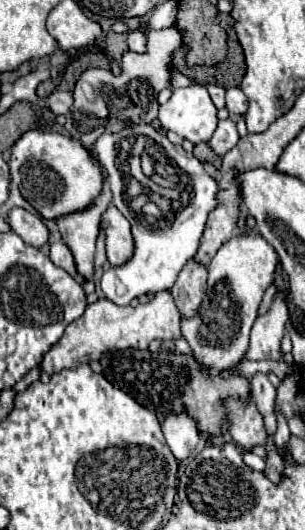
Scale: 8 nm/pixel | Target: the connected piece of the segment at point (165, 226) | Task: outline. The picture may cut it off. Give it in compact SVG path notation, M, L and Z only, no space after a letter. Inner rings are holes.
M132 125L132 127L126 127L122 129L120 133L102 133L98 139L96 139L96 153L98 153L98 159L102 163L102 167L106 169L108 173L108 183L110 183L110 189L114 193L114 203L116 207L122 211L124 217L128 217L130 225L132 225L132 235L134 235L134 257L122 265L122 267L110 267L104 275L102 275L102 291L108 299L112 299L114 303L118 305L128 305L134 297L140 297L140 295L150 295L150 293L160 293L160 291L168 291L178 273L182 271L182 267L186 265L186 261L190 257L194 257L196 253L196 245L200 243L200 233L204 231L204 225L206 225L206 217L208 213L218 205L218 189L216 189L216 181L204 173L200 161L190 153L190 151L184 151L180 145L174 145L170 143L166 137L160 137L152 125ZM120 137L126 137L126 149L132 149L130 145L134 143L134 139L140 139L142 137L148 137L152 139L156 145L160 145L166 153L166 157L170 159L170 163L178 169L182 169L186 175L188 175L188 181L190 181L190 191L188 191L188 201L182 203L182 207L178 209L176 217L172 221L166 221L166 219L152 219L152 217L138 217L128 201L124 199L124 189L120 191L118 187L118 173L124 173L122 171L122 163L128 159L130 153L126 153L126 157L120 157L118 155L118 139Z

